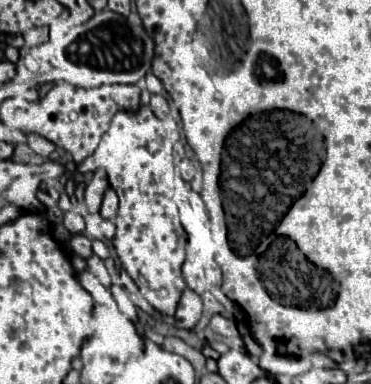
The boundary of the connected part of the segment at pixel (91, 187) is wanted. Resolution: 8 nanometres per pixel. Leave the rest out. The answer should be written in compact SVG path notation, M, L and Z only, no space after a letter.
M95 170L85 188L85 204L87 204L89 212L99 212L99 206L101 206L107 186L109 186L109 182L105 176L105 170Z

